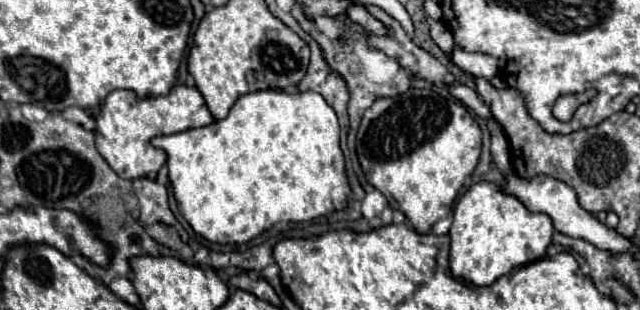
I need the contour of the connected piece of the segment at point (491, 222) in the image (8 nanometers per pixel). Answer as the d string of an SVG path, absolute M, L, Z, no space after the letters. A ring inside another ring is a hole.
M478 182L466 190L466 194L460 196L454 208L454 220L450 228L450 270L452 276L474 286L488 286L502 274L508 274L510 270L530 264L534 260L540 260L546 256L546 248L552 242L552 220L546 214L532 214L516 196L506 194L502 186L494 182Z

